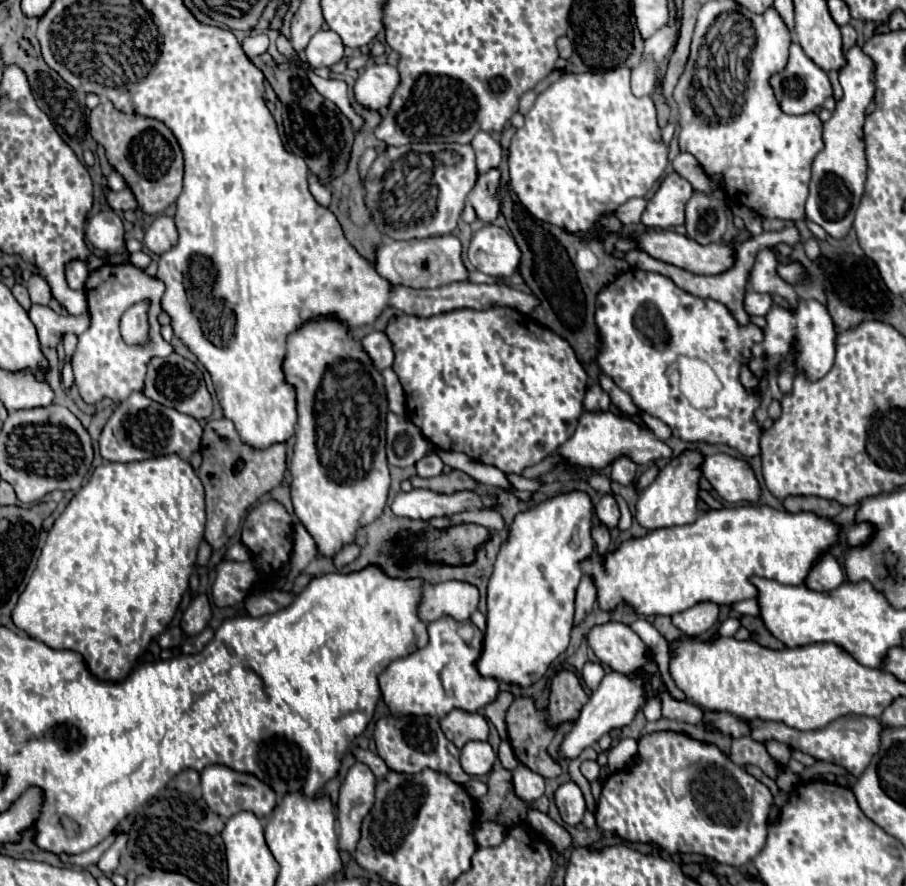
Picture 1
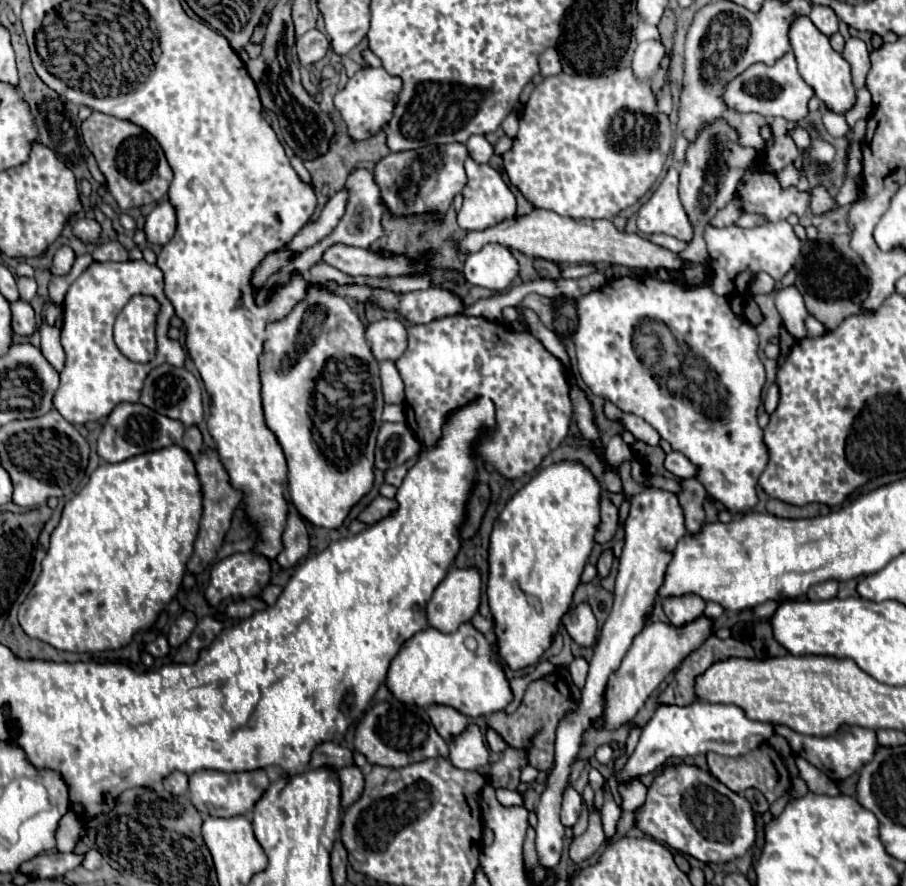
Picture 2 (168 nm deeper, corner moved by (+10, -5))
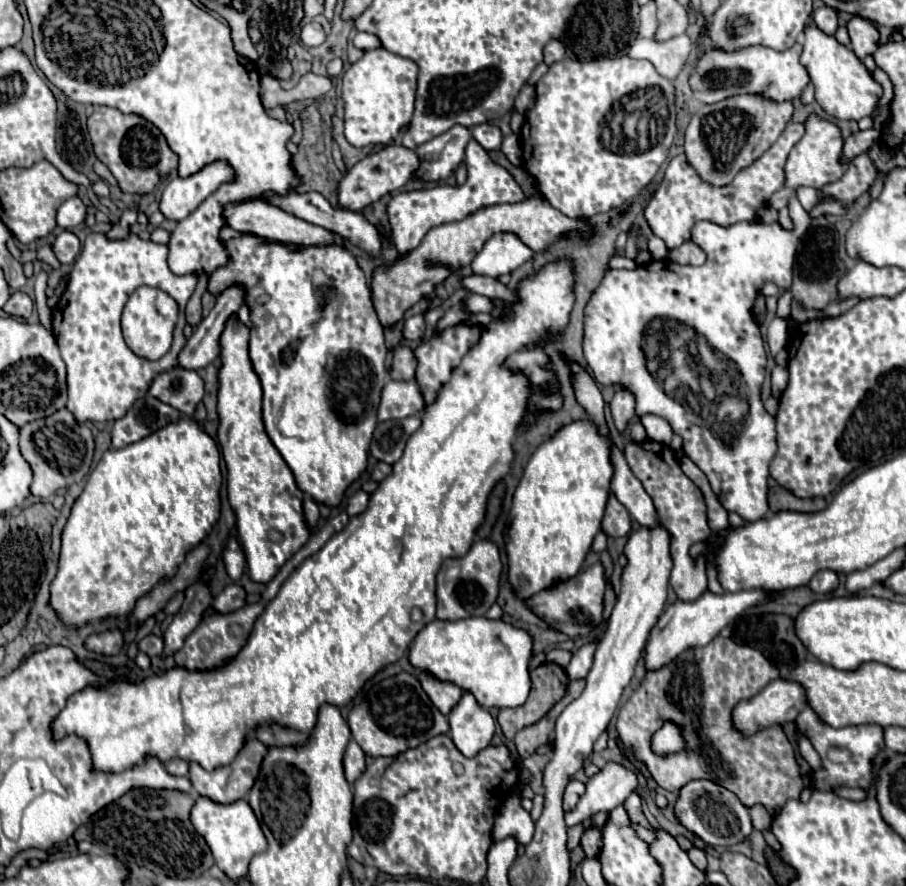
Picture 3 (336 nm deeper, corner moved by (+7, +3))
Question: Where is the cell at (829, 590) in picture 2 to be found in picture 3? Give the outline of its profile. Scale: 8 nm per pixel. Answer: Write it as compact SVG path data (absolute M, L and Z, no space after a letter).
M819 571L813 579L811 579L811 583L809 583L809 587L811 587L811 591L813 593L829 593L829 591L833 591L835 587L839 585L839 575L835 573L835 571Z

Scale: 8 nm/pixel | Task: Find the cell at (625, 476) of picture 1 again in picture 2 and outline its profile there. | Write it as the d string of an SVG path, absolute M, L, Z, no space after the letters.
M620 433L612 435L612 439L606 445L606 455L608 455L608 463L612 463L612 467L618 467L622 461L632 457L632 449L630 445L626 445L620 437Z

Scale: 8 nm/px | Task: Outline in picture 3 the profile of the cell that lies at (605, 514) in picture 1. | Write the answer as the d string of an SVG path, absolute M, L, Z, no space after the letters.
M611 493L605 509L605 517L601 523L601 529L609 537L625 537L631 531L631 517L629 511L617 501L617 497Z

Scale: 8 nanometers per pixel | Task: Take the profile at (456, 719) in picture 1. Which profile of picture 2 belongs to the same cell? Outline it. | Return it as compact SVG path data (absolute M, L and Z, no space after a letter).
M430 705L428 709L430 721L436 727L436 731L448 739L452 735L460 735L464 731L464 727L468 725L468 719L456 711L454 707L446 707L446 705Z

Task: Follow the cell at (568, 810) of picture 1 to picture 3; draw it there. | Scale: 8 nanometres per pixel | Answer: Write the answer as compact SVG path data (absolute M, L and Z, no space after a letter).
M571 779L571 781L569 781L569 785L567 785L567 789L565 789L563 809L565 809L565 811L575 809L575 803L579 803L579 799L581 799L583 791L585 791L585 785L583 785L581 781L577 781L577 779Z

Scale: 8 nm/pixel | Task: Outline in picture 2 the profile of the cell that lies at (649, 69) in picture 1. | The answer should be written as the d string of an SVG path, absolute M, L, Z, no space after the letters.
M652 39L652 41L640 43L634 53L634 61L632 61L632 69L636 71L636 79L652 77L660 65L662 57L664 57L662 39Z

